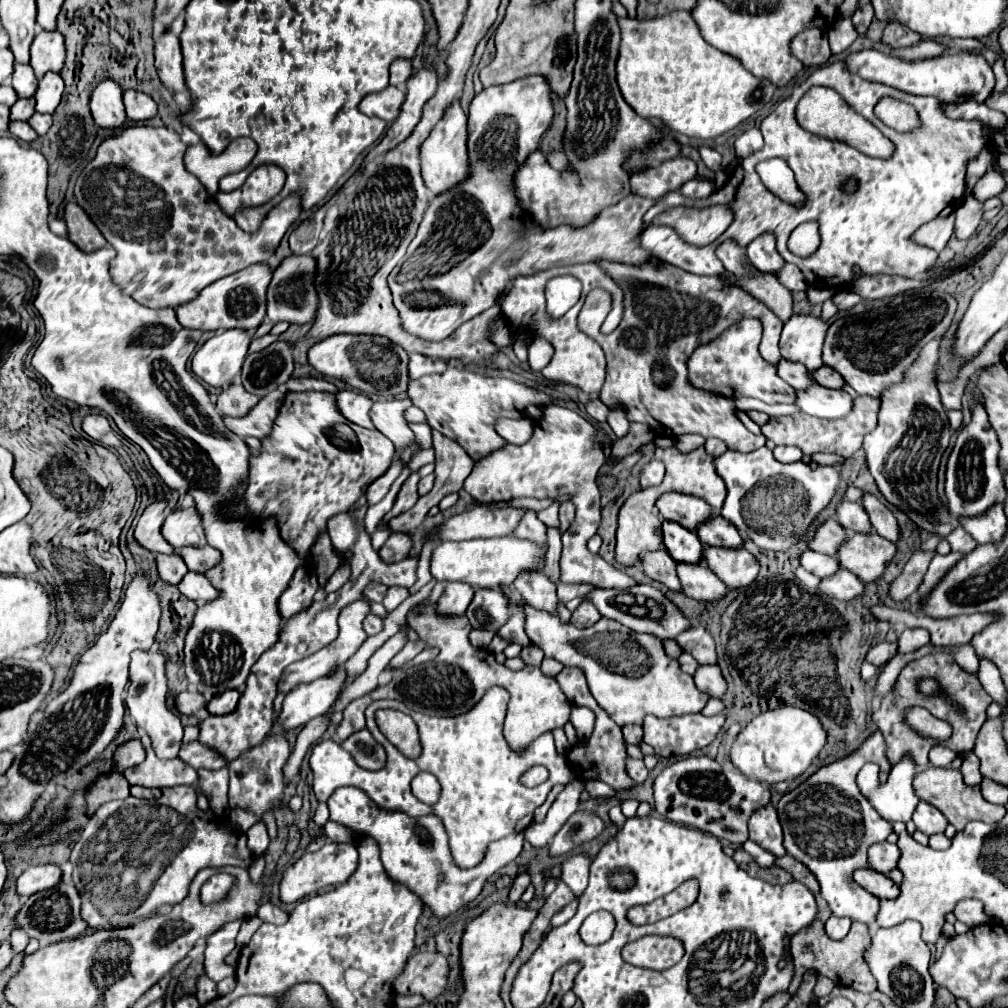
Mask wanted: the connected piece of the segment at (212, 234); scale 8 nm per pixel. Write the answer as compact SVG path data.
M130 126L122 130L122 134L100 144L96 158L84 168L74 188L76 202L88 212L108 244L116 250L116 258L110 264L112 282L118 284L124 294L148 308L178 308L194 300L208 284L252 264L266 262L276 252L286 230L300 216L300 200L290 196L266 214L256 232L244 232L226 212L222 212L202 182L184 168L186 148L188 146L180 140L176 130Z

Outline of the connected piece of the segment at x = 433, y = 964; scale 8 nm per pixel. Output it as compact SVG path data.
M418 952L408 958L404 972L394 980L398 994L422 994L426 1000L444 992L448 960L440 952Z

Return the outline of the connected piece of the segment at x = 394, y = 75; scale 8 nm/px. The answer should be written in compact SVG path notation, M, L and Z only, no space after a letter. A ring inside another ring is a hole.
M394 60L392 62L392 68L390 68L390 84L392 86L398 86L398 84L404 84L410 76L410 60Z

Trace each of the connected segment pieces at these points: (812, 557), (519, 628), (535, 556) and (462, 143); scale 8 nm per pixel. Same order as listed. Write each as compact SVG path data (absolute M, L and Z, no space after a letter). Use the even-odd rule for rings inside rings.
M804 550L800 554L800 566L806 568L808 572L816 574L818 578L824 578L824 576L832 576L840 564L834 556L828 556L828 554L820 554L820 552L812 552L812 550Z
M516 604L512 606L512 616L510 620L498 630L498 634L502 638L506 638L508 642L518 642L520 646L526 646L530 640L524 632L524 606L522 604Z
M516 536L504 538L478 538L466 542L442 542L432 552L432 566L430 572L436 580L446 582L466 582L478 588L496 588L514 584L516 576L524 572L538 572L544 570L546 562L546 544L536 544L532 540L520 540Z
M454 100L442 120L434 126L432 136L428 136L424 140L424 144L420 146L420 164L422 164L422 178L426 182L426 186L434 192L440 194L456 184L460 184L466 176L468 176L468 152L466 152L466 114L460 106L458 100Z

